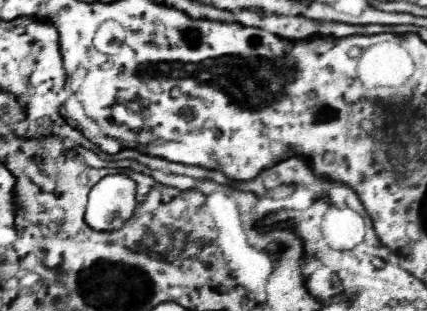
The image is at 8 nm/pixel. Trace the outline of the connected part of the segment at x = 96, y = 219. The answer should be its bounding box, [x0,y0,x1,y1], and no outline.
[85,175,137,231]

